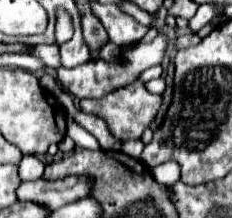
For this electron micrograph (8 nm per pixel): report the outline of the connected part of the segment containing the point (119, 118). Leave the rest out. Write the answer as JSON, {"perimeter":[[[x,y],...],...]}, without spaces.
{"perimeter":[[[137,81],[131,87],[123,87],[121,91],[115,91],[113,95],[105,95],[105,99],[83,99],[83,101],[79,101],[79,107],[85,113],[97,113],[97,115],[101,115],[107,121],[109,131],[111,131],[111,135],[115,139],[129,141],[131,137],[133,139],[141,139],[143,131],[147,127],[151,127],[151,123],[157,117],[159,107],[161,107],[161,99],[163,99],[161,95],[149,93],[143,81]]]}

